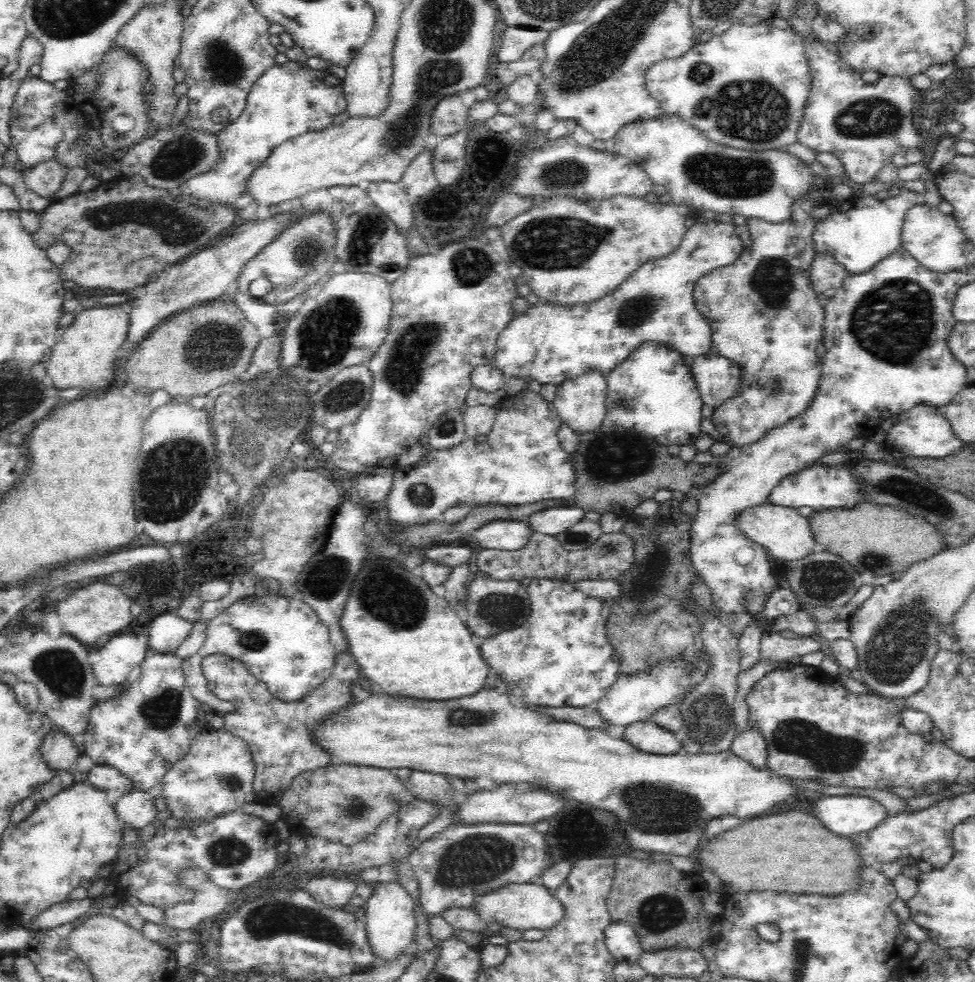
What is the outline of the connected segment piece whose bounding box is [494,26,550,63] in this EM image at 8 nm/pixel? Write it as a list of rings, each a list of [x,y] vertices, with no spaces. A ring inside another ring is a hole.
[[[509,26],[501,36],[500,48],[495,51],[494,63],[505,63],[518,60],[524,49],[532,44],[543,43],[549,37],[550,31],[544,29],[528,29]]]

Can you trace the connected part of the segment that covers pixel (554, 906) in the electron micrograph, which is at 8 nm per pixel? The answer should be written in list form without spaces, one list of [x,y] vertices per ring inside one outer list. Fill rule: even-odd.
[[[529,882],[522,884],[508,884],[502,888],[488,893],[480,893],[475,896],[473,912],[485,924],[498,924],[500,927],[512,928],[512,930],[542,930],[552,928],[563,915],[563,906],[555,895],[544,886],[536,886]]]

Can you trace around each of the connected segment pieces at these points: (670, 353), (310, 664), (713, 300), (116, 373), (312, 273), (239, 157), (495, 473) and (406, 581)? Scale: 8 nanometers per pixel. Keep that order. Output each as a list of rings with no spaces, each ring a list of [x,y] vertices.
[[[644,340],[617,368],[606,374],[607,422],[636,432],[658,446],[692,444],[702,434],[701,393],[684,355],[666,342]]]
[[[275,593],[236,601],[227,607],[205,624],[205,641],[201,649],[183,660],[186,684],[199,703],[220,714],[234,710],[228,701],[214,694],[204,676],[202,662],[212,654],[239,660],[248,674],[266,685],[275,702],[300,700],[332,674],[336,652],[328,629],[300,597],[286,600]]]
[[[814,174],[811,185],[792,202],[788,222],[772,224],[762,219],[747,219],[745,225],[749,230],[749,244],[744,246],[740,256],[732,264],[702,275],[694,283],[694,306],[712,330],[712,350],[743,369],[743,392],[714,410],[712,420],[731,447],[756,442],[768,429],[780,426],[804,412],[818,388],[820,359],[817,358],[816,349],[822,342],[824,313],[808,276],[810,263],[816,254],[812,234],[819,222],[812,214],[824,203],[833,202],[835,185],[830,178]]]
[[[108,305],[82,310],[75,315],[73,323],[62,329],[59,342],[52,347],[51,358],[45,364],[47,382],[60,390],[79,390],[84,395],[108,391],[116,386],[121,375],[121,366],[117,365],[117,355],[124,347],[129,336],[130,313],[121,310],[120,305]]]
[[[318,209],[308,218],[300,220],[292,228],[284,230],[278,240],[268,244],[248,264],[245,264],[237,279],[240,294],[248,294],[248,287],[256,278],[266,278],[272,288],[260,300],[268,304],[284,304],[300,294],[308,284],[323,281],[330,274],[330,267],[336,261],[333,246],[336,240],[336,225],[331,216]]]
[[[292,60],[273,66],[254,82],[240,118],[217,136],[220,154],[216,166],[177,186],[170,192],[171,198],[233,205],[245,194],[243,186],[248,177],[276,147],[308,132],[320,133],[331,128],[332,120],[342,112],[347,112],[347,100],[341,72],[316,70]]]
[[[525,389],[518,394],[507,395],[502,401],[496,405],[496,420],[494,421],[492,430],[486,435],[486,440],[481,443],[473,441],[472,443],[466,438],[462,443],[458,443],[449,449],[430,451],[422,457],[422,460],[411,468],[406,470],[400,470],[393,468],[393,486],[390,496],[386,498],[389,508],[389,514],[391,520],[400,527],[414,526],[429,523],[430,521],[440,521],[441,514],[447,511],[448,508],[460,504],[467,504],[468,506],[484,506],[486,504],[532,504],[532,502],[538,502],[538,500],[548,500],[548,498],[568,498],[572,496],[572,492],[575,491],[575,471],[574,466],[571,464],[571,456],[564,452],[561,447],[560,439],[558,438],[558,432],[560,432],[560,426],[562,426],[562,419],[558,416],[557,410],[554,407],[553,402],[546,401],[540,393],[530,392]]]
[[[364,519],[361,526],[364,535],[365,555],[359,571],[349,586],[344,610],[339,625],[344,633],[347,651],[358,665],[362,677],[368,679],[374,688],[388,696],[411,698],[412,700],[456,700],[476,694],[483,688],[488,665],[475,645],[465,620],[448,606],[446,597],[437,596],[422,576],[414,576],[406,570],[400,560],[400,570],[394,566],[398,554],[402,554],[400,543],[382,533],[375,519]]]

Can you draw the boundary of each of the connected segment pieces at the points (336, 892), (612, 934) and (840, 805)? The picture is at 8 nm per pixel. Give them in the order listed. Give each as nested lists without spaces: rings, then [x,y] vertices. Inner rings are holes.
[[[312,878],[303,888],[314,902],[332,910],[345,910],[350,908],[350,900],[356,896],[358,886],[352,878],[347,880]]]
[[[611,921],[604,936],[605,946],[618,964],[639,964],[642,939],[629,924]]]
[[[858,795],[824,796],[824,798],[818,798],[812,804],[812,814],[820,820],[820,824],[826,830],[830,830],[832,834],[842,836],[842,838],[850,838],[850,836],[862,834],[862,832],[868,832],[868,830],[876,828],[887,815],[886,810],[878,801]]]

